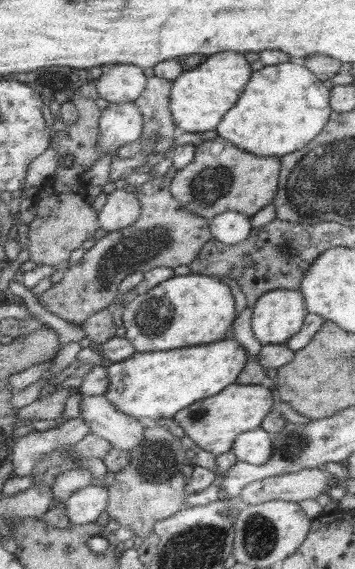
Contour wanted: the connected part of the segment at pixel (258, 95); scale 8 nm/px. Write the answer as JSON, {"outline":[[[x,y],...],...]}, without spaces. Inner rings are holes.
{"outline":[[[292,60],[275,66],[265,65],[263,69],[254,72],[242,101],[226,115],[219,125],[219,136],[231,140],[239,145],[239,148],[246,149],[247,152],[255,153],[257,156],[284,157],[305,148],[325,130],[334,111],[331,102],[331,85],[321,80],[302,61]]]}

